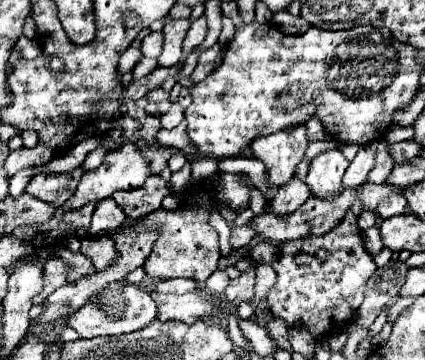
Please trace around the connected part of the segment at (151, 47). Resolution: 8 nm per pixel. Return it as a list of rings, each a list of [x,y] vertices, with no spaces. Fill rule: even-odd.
[[[150,33],[144,41],[142,41],[142,53],[150,55],[150,57],[158,57],[162,51],[162,33]]]

